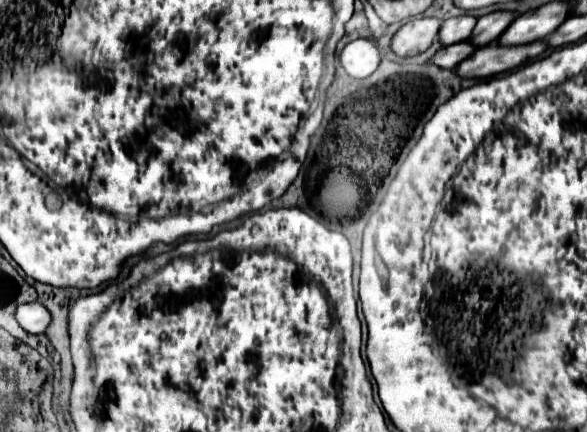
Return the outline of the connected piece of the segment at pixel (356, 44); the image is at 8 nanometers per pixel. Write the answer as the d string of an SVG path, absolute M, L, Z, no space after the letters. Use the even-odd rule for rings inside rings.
M354 39L340 53L340 65L352 79L366 79L376 71L380 53L370 39Z

